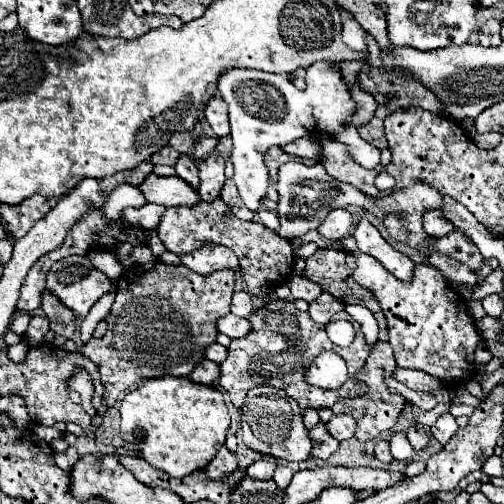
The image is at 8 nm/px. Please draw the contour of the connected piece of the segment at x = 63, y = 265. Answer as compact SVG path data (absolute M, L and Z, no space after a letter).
M71 255L59 259L47 273L47 291L55 295L65 307L85 317L93 303L101 299L113 281L97 271L87 257Z

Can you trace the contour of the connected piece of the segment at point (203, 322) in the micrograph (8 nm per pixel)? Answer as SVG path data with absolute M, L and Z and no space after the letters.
M153 261L153 263L147 263L147 265L133 265L131 269L127 269L123 273L123 277L117 281L117 293L115 293L115 303L111 307L111 313L107 315L107 323L109 323L109 329L107 333L101 337L101 339L95 339L91 337L91 341L87 345L83 345L83 353L99 367L99 373L101 373L101 381L105 385L105 401L111 405L119 399L121 393L125 391L131 391L131 389L137 389L143 381L147 379L155 379L155 377L163 377L163 375L177 375L177 377L189 377L191 371L203 361L203 351L213 345L217 341L217 319L223 317L223 315L229 315L231 313L231 295L233 295L233 271L217 271L217 273L211 273L211 275L199 275L183 265L165 265L165 263L159 263L159 261Z

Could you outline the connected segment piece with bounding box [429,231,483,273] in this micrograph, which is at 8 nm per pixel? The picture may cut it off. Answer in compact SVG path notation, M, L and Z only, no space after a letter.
M453 231L441 239L431 239L429 241L429 249L439 249L441 253L451 255L453 259L457 259L459 263L469 265L475 273L481 271L481 263L483 263L483 255L479 253L479 249L475 245L471 245L471 241L467 239L465 233L461 231Z

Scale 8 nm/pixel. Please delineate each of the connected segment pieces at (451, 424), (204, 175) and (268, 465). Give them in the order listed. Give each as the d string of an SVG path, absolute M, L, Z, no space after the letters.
M445 413L445 415L441 415L441 417L437 419L437 423L435 423L431 429L433 429L433 437L435 437L441 445L445 445L445 443L453 437L453 433L459 429L459 425L457 425L457 421L455 421L455 417L453 417L451 413Z
M209 155L207 159L199 161L199 177L201 177L201 185L199 185L199 195L203 201L213 201L223 183L225 183L225 161L221 155Z
M255 461L253 465L247 467L247 477L253 477L253 479L271 479L273 477L273 471L275 471L275 461Z

